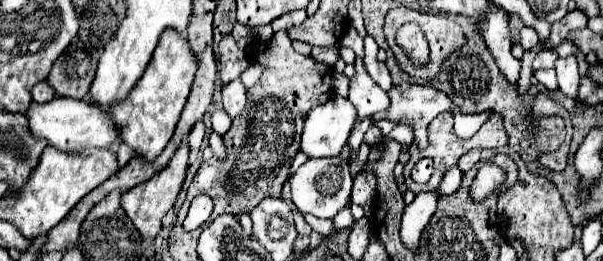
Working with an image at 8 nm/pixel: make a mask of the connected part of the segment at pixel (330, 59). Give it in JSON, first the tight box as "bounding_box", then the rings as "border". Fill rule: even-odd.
{"bounding_box":[311,45,341,67],"border":[[[336,45],[324,48],[314,46],[311,56],[318,62],[325,63],[331,67],[341,58],[339,48]]]}

